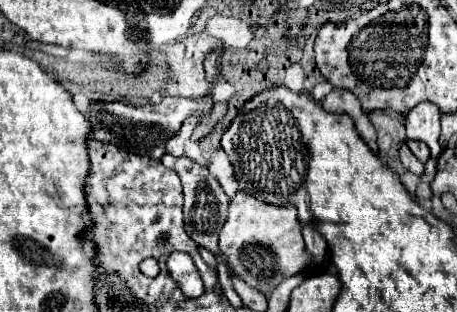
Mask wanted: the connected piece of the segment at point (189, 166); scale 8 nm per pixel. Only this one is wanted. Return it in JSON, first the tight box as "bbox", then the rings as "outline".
{"bbox":[163,153,229,263],"outline":[[[169,153],[163,155],[163,165],[173,169],[181,183],[183,183],[183,195],[185,195],[185,205],[183,205],[183,217],[185,217],[185,227],[187,227],[187,235],[197,243],[197,247],[205,247],[209,249],[213,255],[221,257],[225,263],[225,255],[219,251],[217,247],[217,235],[227,219],[227,207],[229,207],[229,197],[223,193],[221,185],[217,183],[217,179],[209,173],[209,169],[205,165],[199,165],[187,157],[173,157]]]}

